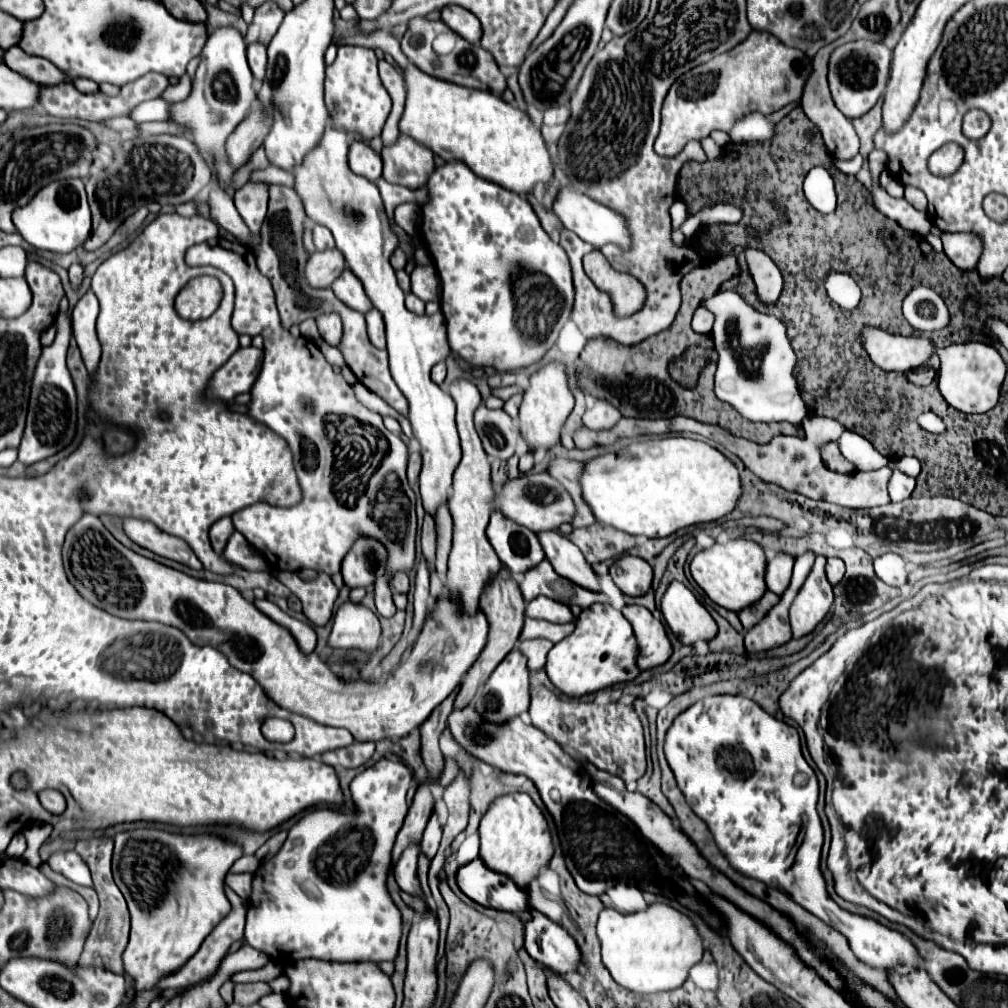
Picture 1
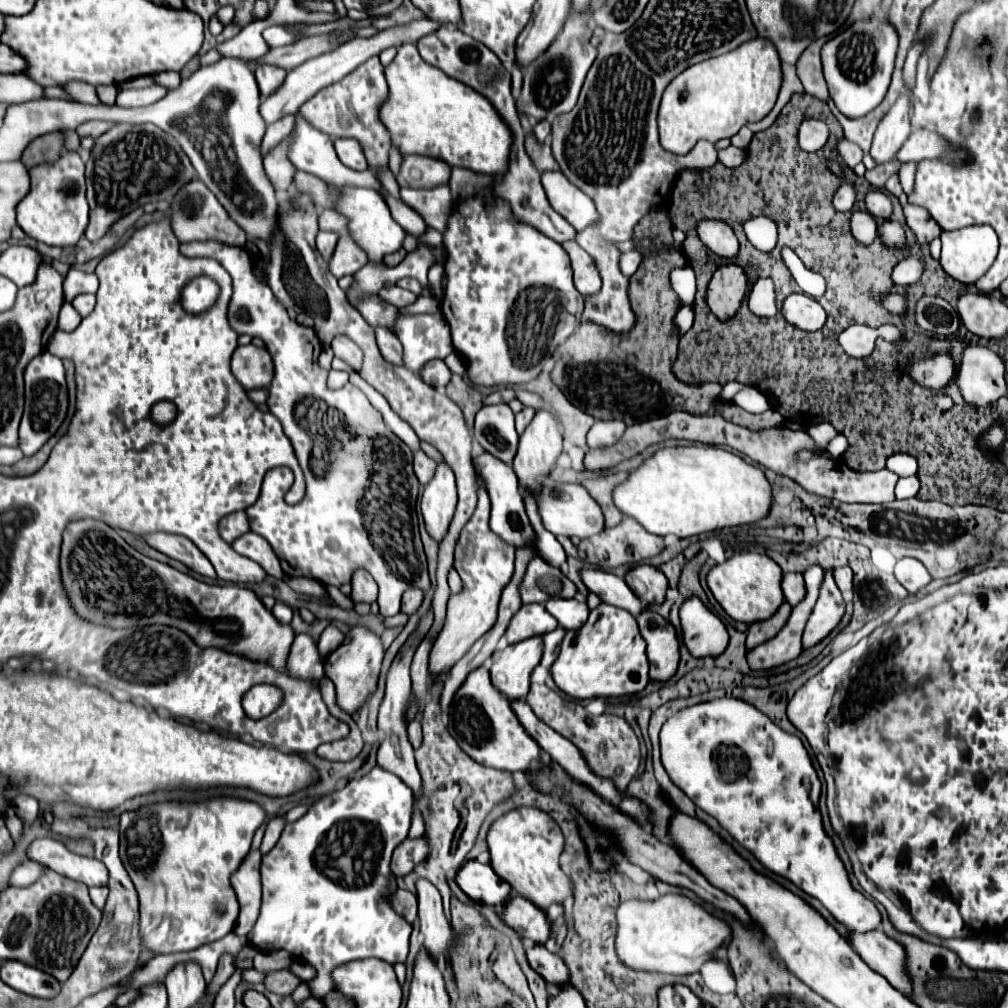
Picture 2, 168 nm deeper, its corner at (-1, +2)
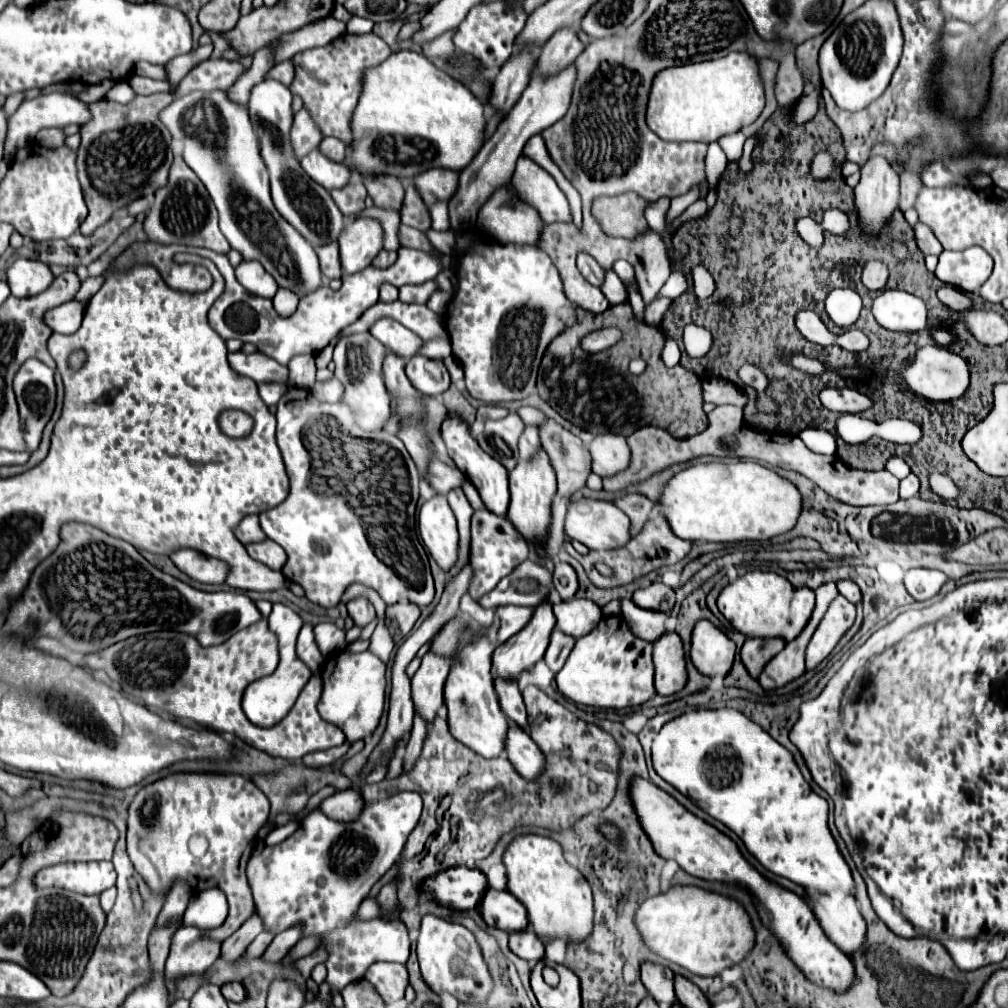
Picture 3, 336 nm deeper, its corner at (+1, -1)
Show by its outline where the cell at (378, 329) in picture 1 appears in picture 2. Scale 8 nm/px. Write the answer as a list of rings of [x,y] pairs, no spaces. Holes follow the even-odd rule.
[[[376,326],[374,332],[376,332],[376,342],[378,342],[378,348],[380,348],[382,356],[388,362],[402,364],[402,346],[400,346],[398,338],[392,334],[392,330],[388,330],[384,326]]]

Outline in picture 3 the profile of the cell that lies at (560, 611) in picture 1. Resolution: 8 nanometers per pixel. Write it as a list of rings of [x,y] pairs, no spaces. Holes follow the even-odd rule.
[[[572,599],[556,603],[554,615],[558,619],[556,627],[578,639],[596,629],[602,619],[602,609],[590,599]]]

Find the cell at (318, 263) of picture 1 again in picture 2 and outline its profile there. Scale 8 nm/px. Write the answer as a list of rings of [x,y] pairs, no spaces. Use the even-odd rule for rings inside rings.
[[[346,234],[340,236],[336,250],[328,262],[328,270],[336,278],[342,278],[346,274],[356,274],[364,264],[366,264],[366,254],[362,254],[362,250],[358,250],[358,246],[354,246],[354,242],[346,238]]]

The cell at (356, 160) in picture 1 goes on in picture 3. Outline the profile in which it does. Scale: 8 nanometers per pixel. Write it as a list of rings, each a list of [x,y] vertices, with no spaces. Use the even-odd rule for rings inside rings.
[[[324,137],[324,139],[320,141],[318,149],[320,149],[326,157],[330,157],[332,161],[344,163],[344,159],[346,159],[346,145],[344,145],[340,139],[336,139],[336,137]]]

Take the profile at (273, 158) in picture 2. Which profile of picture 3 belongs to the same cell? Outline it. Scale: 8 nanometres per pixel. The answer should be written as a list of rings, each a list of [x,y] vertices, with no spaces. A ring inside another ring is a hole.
[[[302,107],[294,115],[294,125],[292,125],[292,133],[290,133],[290,139],[292,139],[292,145],[296,149],[296,155],[298,157],[304,157],[308,151],[316,149],[322,137],[324,135],[316,127],[310,111],[306,107]]]

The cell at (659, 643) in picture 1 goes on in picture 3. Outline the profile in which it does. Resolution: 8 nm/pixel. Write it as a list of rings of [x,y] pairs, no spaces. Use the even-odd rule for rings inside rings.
[[[666,633],[654,641],[654,667],[658,695],[674,695],[686,687],[686,659],[678,633]]]

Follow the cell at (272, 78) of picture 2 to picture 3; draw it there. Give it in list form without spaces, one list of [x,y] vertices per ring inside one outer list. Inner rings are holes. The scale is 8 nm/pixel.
[[[260,81],[250,95],[248,101],[248,115],[254,125],[254,131],[260,141],[260,153],[266,163],[266,169],[270,173],[270,193],[274,207],[278,213],[298,231],[306,241],[310,241],[312,247],[326,245],[330,241],[338,241],[342,229],[344,229],[344,215],[332,201],[330,193],[312,181],[304,169],[300,167],[300,161],[296,159],[294,147],[290,143],[290,127],[292,127],[292,93],[286,85],[278,81]]]

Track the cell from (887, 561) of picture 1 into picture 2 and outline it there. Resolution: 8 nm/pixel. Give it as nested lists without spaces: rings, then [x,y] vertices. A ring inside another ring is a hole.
[[[900,558],[894,566],[894,576],[910,594],[920,592],[932,580],[924,564],[916,558]]]

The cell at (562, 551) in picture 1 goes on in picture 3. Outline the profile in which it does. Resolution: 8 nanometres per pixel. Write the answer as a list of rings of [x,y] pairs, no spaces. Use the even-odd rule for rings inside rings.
[[[622,599],[622,617],[626,619],[628,627],[632,629],[632,633],[644,641],[654,643],[656,639],[660,639],[666,633],[666,613],[660,611],[644,611],[640,607],[636,607],[632,601]]]

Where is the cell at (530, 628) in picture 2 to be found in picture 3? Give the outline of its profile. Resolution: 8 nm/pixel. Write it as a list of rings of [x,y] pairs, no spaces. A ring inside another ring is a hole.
[[[504,605],[496,609],[496,615],[500,619],[500,629],[498,629],[498,641],[504,643],[508,637],[524,629],[524,625],[532,617],[532,609],[528,607],[514,607],[514,605]]]

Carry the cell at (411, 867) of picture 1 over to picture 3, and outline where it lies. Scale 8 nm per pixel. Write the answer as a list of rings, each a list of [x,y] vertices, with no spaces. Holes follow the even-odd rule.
[[[426,915],[422,919],[420,937],[418,937],[418,961],[420,961],[424,983],[436,995],[446,991],[454,995],[460,1003],[478,1005],[478,1003],[486,1003],[488,995],[494,989],[494,981],[482,957],[478,941],[474,939],[472,931],[468,931],[458,923],[450,923],[434,915]]]

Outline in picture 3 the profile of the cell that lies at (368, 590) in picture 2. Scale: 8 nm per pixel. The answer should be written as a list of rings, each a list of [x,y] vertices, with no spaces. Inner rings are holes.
[[[354,599],[346,607],[348,607],[348,615],[354,619],[356,627],[366,627],[376,617],[372,605],[364,599]]]

